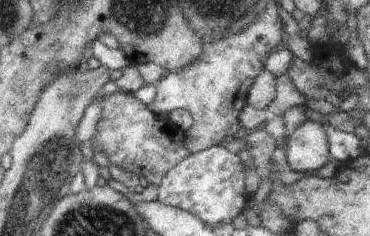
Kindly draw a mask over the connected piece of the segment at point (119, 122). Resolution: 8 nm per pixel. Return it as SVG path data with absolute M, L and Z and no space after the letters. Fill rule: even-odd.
M120 90L101 97L101 116L92 139L94 151L102 151L112 165L145 175L150 184L159 185L175 165L190 154L184 144L183 131L148 109L135 95Z

